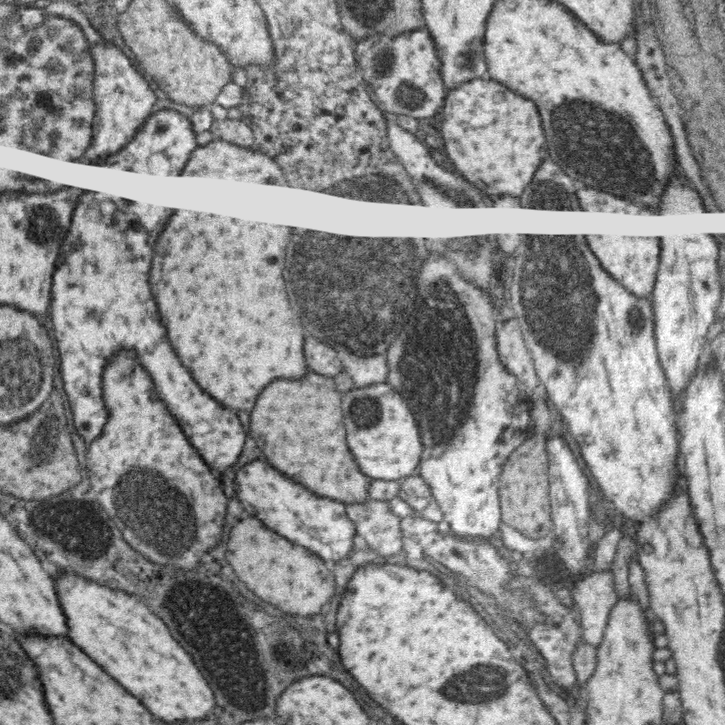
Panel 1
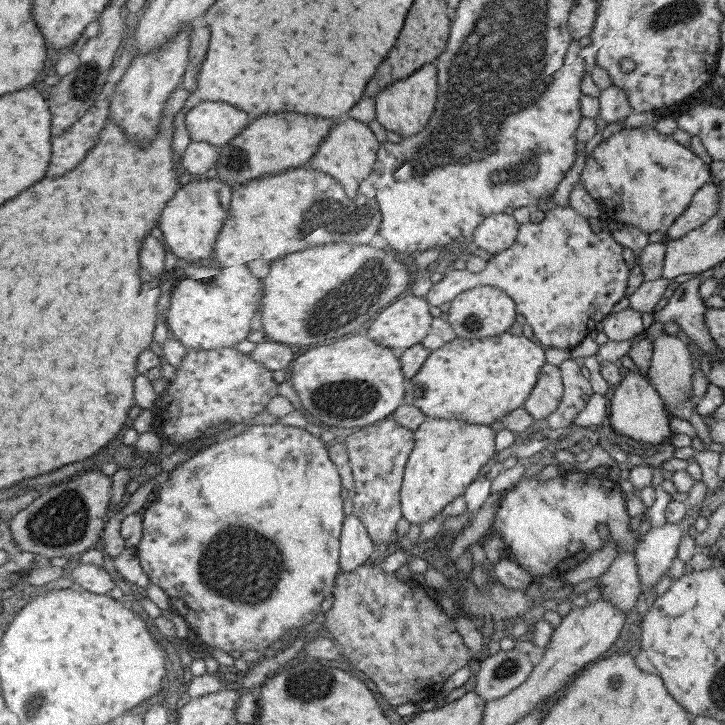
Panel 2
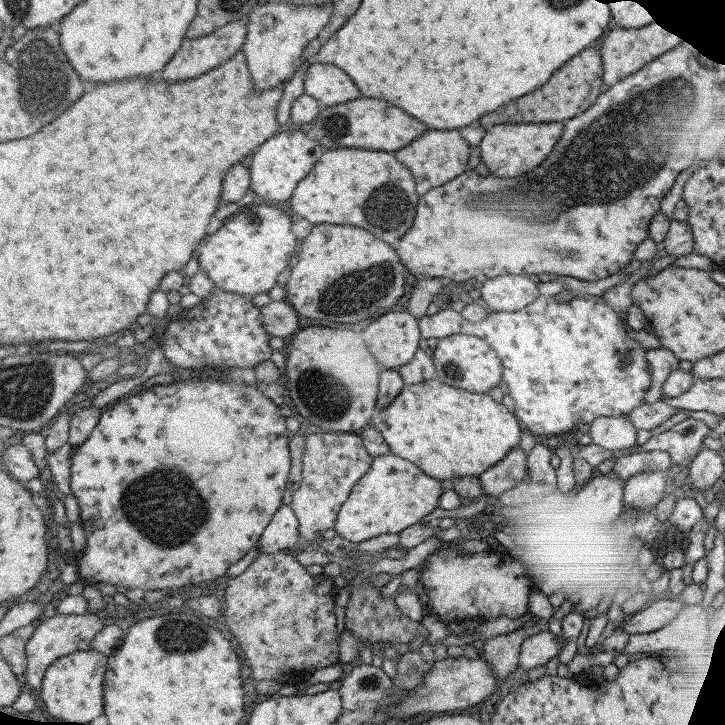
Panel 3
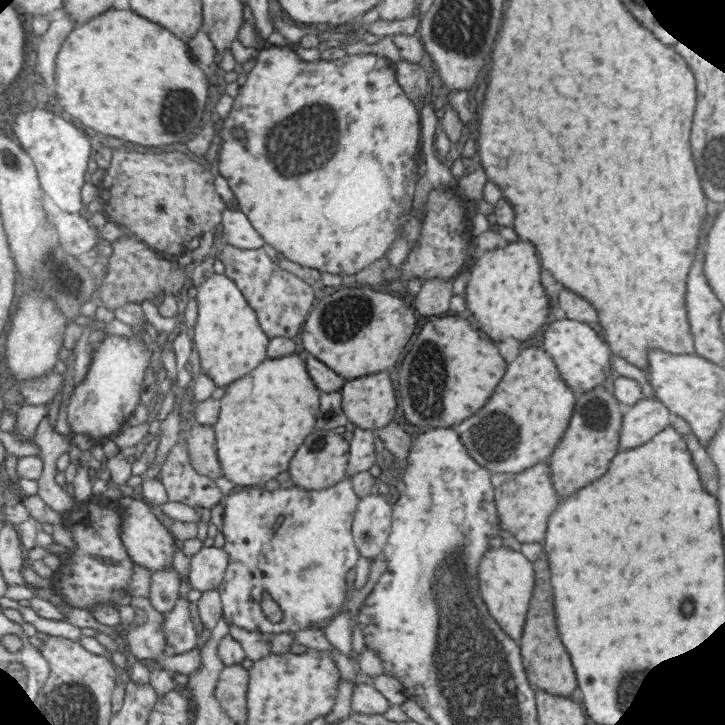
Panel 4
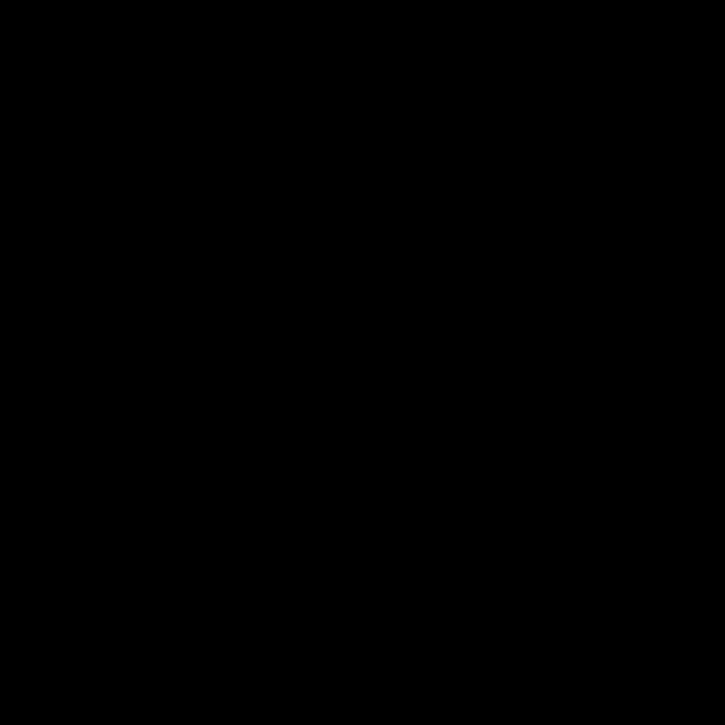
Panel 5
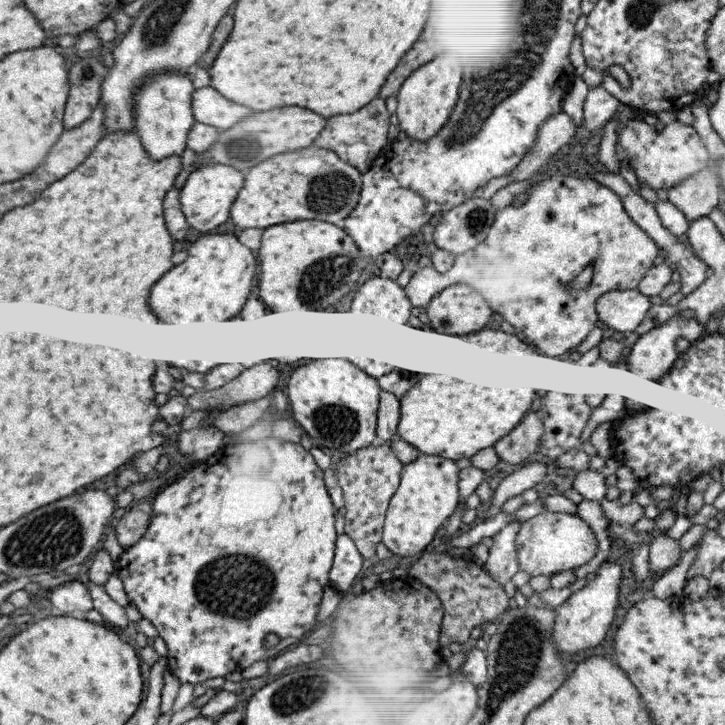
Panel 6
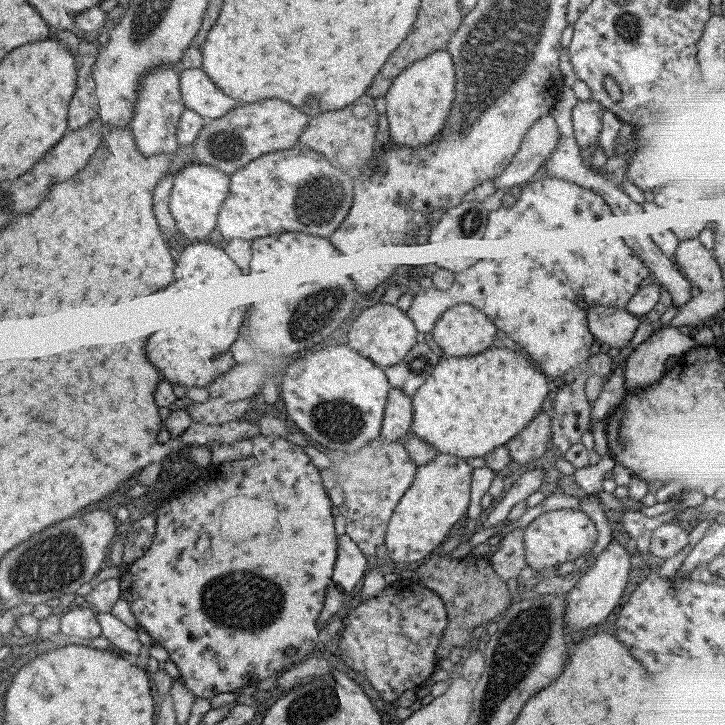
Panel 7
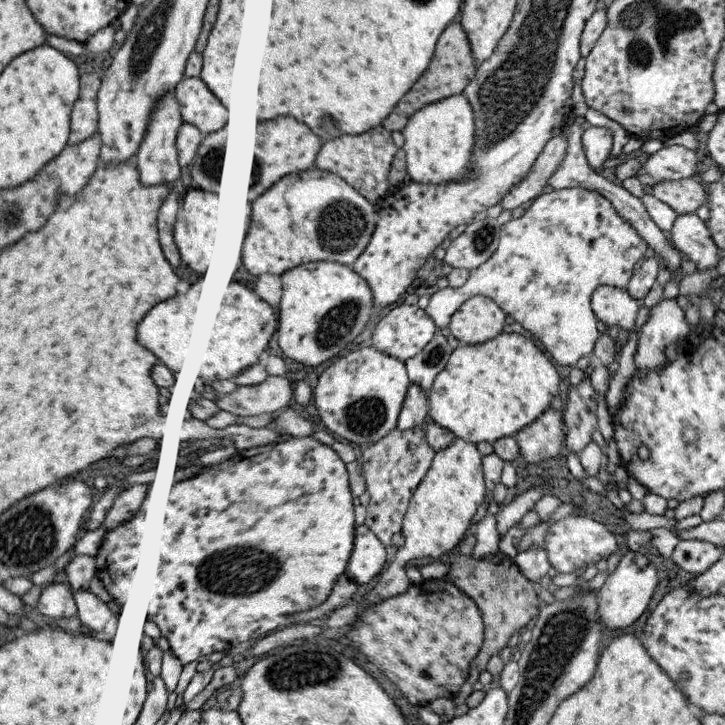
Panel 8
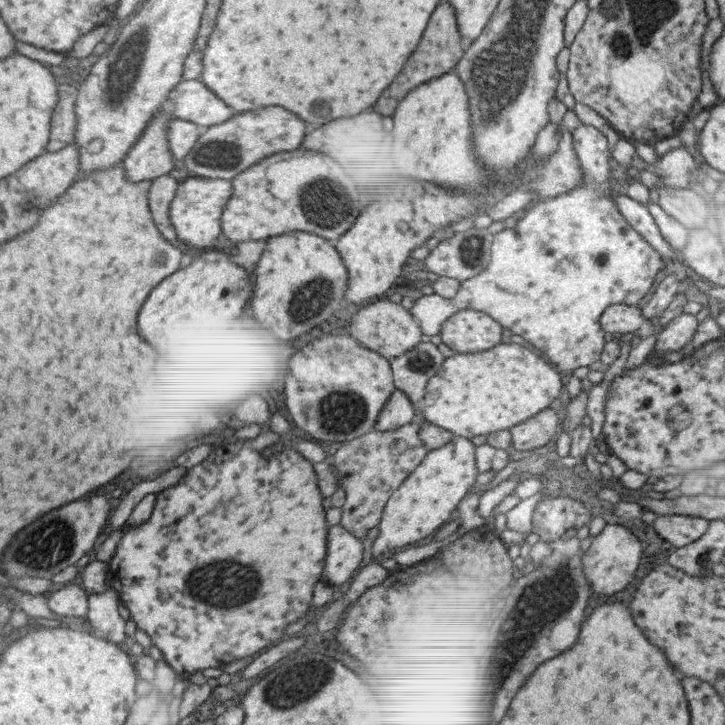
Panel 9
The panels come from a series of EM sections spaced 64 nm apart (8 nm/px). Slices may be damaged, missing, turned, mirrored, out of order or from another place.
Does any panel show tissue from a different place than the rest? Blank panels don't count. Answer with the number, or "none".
1

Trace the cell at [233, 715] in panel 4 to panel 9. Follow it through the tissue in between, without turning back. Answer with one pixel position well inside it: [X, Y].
[689, 210]

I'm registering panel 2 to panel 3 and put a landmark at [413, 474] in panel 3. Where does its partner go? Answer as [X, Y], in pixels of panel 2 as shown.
[458, 429]

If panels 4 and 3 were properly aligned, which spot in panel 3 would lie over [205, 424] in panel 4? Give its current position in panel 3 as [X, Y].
[476, 485]

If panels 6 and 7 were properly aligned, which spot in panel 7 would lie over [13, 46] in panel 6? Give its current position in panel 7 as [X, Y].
[21, 41]

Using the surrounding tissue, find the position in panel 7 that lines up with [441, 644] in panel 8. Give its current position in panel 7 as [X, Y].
[410, 637]

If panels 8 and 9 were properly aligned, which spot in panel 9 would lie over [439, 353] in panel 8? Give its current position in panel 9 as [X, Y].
[427, 358]

